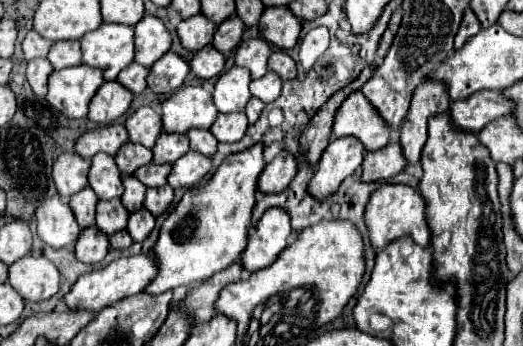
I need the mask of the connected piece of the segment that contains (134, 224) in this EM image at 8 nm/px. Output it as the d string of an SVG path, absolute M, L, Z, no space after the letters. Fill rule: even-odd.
M142 207L130 215L126 229L134 241L144 241L150 235L150 231L154 229L154 217L150 215L150 211L146 211Z

